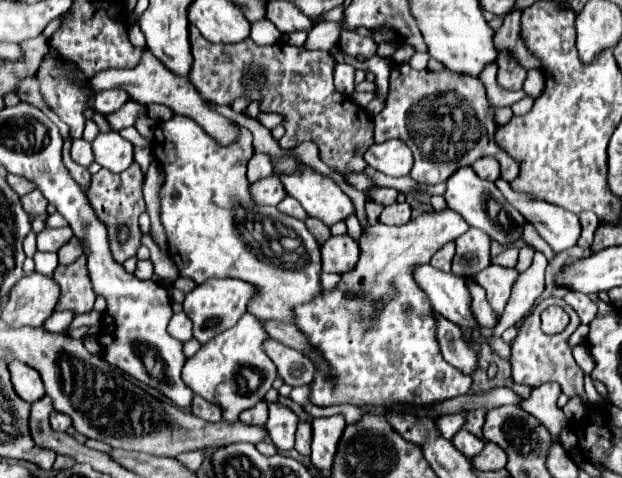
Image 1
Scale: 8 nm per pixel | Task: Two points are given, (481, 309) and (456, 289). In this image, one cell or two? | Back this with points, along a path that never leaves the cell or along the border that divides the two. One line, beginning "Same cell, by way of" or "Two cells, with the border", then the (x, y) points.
Two cells, with the border (463, 277), (467, 291), (469, 291), (471, 296), (471, 311), (479, 327)

